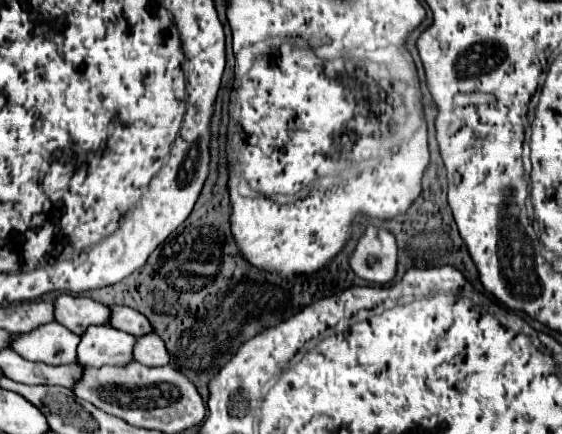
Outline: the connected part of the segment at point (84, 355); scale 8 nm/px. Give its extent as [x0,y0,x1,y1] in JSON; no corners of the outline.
[77,325,135,367]

